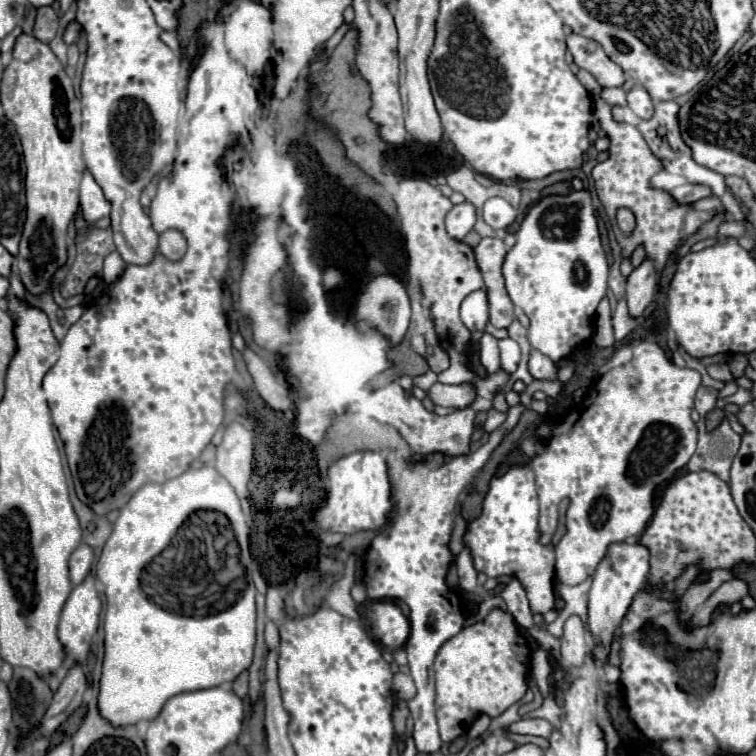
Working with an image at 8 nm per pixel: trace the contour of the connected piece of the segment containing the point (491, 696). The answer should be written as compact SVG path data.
M491 610L483 622L463 628L457 636L447 640L435 658L435 678L437 678L435 708L437 708L441 740L449 744L457 736L467 734L469 726L479 714L487 714L489 718L495 718L501 712L505 712L511 704L515 704L527 692L525 680L527 680L527 658L529 656L531 656L531 650L527 642L523 640L523 636L519 636L513 616L501 610Z

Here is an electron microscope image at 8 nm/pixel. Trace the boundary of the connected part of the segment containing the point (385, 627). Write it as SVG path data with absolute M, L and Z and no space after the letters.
M379 600L367 606L367 618L375 642L385 650L401 648L409 638L409 620L393 600Z

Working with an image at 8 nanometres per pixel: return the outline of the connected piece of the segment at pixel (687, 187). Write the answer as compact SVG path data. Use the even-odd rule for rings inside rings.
M683 184L683 186L679 186L679 188L675 188L675 190L671 190L669 192L671 194L671 198L677 202L677 204L693 204L693 202L697 202L697 200L701 200L701 198L707 198L709 194L711 194L711 190L707 188L707 186L695 186L695 184Z

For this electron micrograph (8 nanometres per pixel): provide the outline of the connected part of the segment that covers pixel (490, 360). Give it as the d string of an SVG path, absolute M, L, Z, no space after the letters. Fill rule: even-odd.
M483 334L481 338L481 350L479 350L479 358L481 364L485 366L487 372L497 372L501 368L501 360L499 360L499 346L497 340L491 334Z

